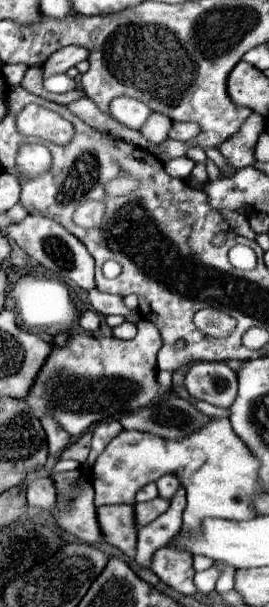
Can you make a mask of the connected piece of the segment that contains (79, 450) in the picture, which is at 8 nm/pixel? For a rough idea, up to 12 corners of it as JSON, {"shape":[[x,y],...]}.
{"shape":[[84,432],[62,452],[62,458],[84,464],[92,432]]}

